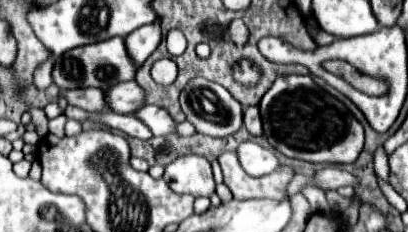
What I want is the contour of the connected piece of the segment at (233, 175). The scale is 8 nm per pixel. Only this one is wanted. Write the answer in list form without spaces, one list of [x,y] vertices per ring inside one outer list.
[[[227,151],[219,157],[219,165],[223,169],[225,185],[231,189],[235,199],[275,199],[287,197],[289,179],[293,179],[295,171],[289,165],[281,165],[277,171],[263,177],[249,177],[237,161],[235,151]]]

